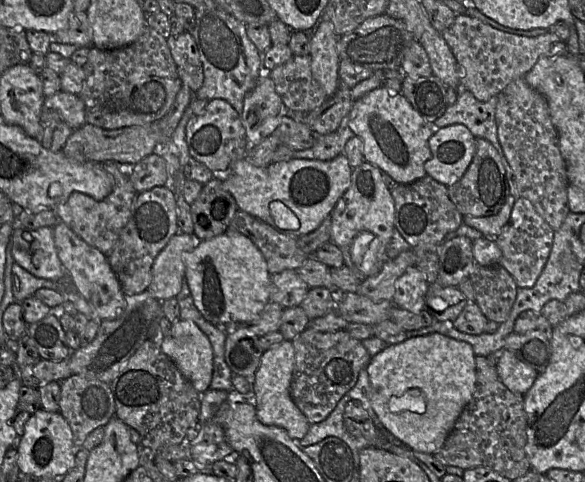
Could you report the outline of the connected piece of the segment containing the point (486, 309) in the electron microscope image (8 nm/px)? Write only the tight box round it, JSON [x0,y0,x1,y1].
[468,265,518,324]

